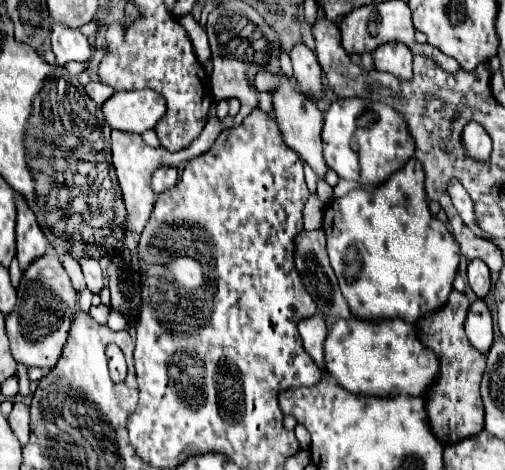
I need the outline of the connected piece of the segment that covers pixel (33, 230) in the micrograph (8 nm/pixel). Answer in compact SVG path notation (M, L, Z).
M16 196L16 244L18 244L18 262L20 268L28 268L36 256L44 256L48 250L48 240L40 226L36 224L36 214L30 210L24 196Z

